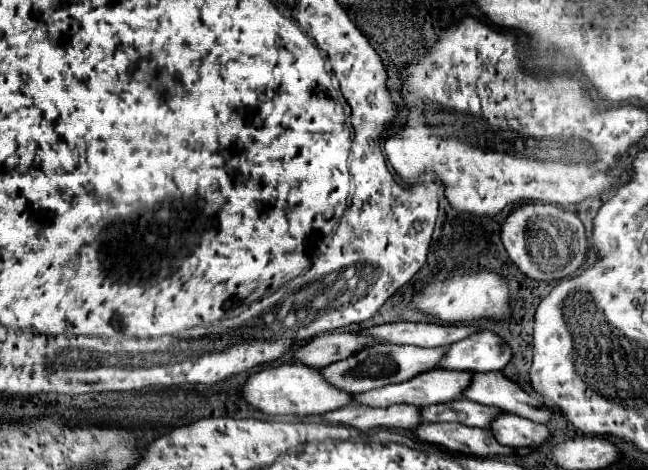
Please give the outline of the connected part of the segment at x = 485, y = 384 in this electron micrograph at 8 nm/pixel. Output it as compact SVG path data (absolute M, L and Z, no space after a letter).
M499 371L475 373L473 383L467 389L465 397L471 399L471 401L477 401L481 405L501 407L507 413L531 419L535 423L549 423L553 419L551 409L533 407L531 405L531 395Z

